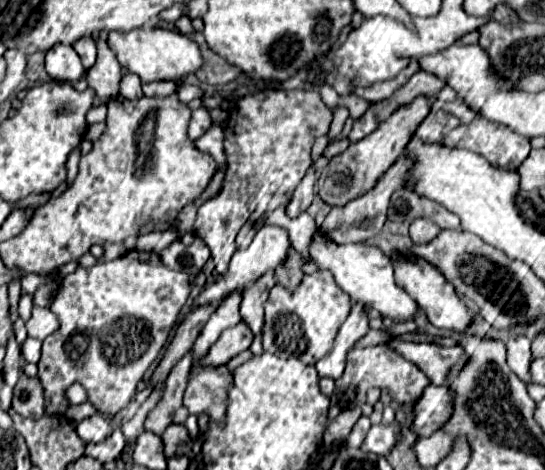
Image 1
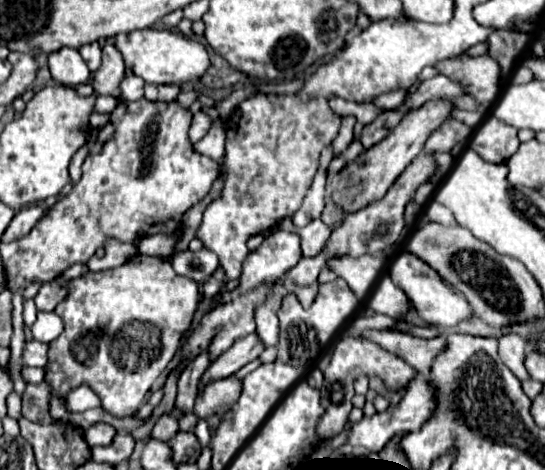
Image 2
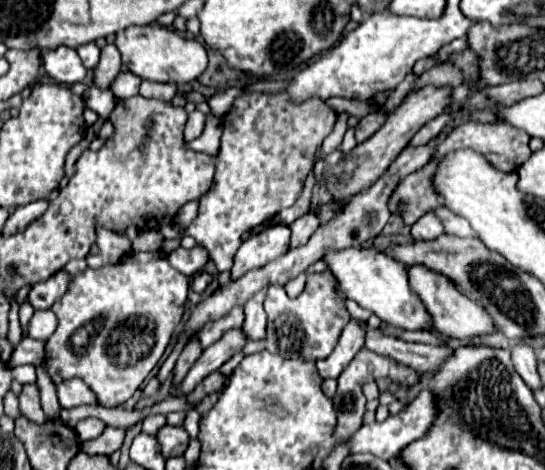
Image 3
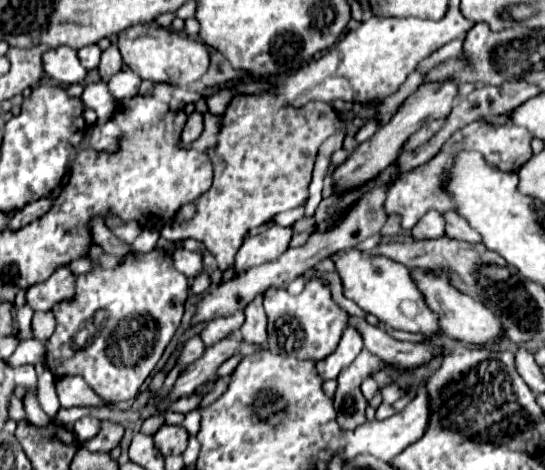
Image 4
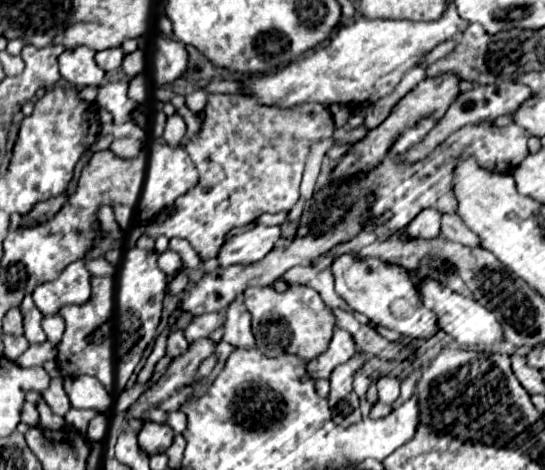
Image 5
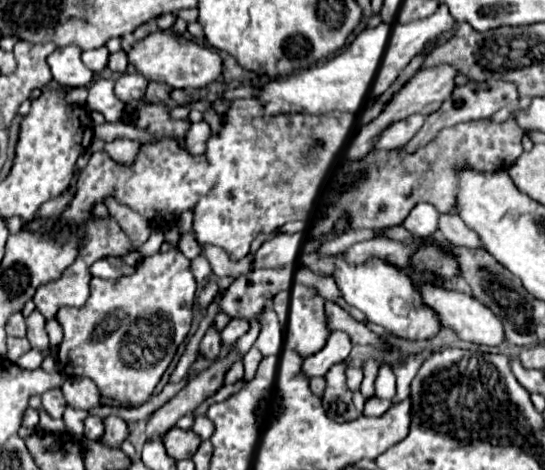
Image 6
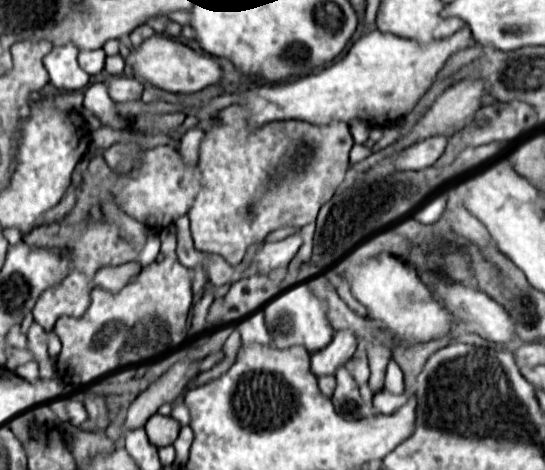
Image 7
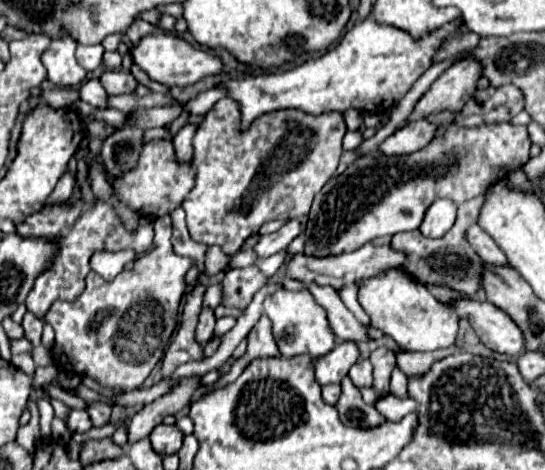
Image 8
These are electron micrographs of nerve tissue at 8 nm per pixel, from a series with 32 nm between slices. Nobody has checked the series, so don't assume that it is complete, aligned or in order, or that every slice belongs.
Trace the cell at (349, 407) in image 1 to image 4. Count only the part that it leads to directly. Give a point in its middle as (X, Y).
(351, 405)

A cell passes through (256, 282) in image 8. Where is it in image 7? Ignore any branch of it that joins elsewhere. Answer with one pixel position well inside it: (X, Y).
(242, 303)

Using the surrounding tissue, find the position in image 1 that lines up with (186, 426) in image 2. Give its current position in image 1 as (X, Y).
(176, 419)

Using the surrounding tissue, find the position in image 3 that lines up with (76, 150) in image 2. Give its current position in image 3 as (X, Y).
(72, 147)

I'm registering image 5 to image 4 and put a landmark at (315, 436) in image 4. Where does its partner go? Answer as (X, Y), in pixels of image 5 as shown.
(309, 435)

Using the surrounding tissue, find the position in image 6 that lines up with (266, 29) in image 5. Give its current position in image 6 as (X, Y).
(290, 33)

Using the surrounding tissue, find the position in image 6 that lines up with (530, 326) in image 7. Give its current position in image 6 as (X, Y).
(526, 332)

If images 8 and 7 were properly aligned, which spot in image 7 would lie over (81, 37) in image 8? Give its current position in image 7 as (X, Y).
(83, 40)

